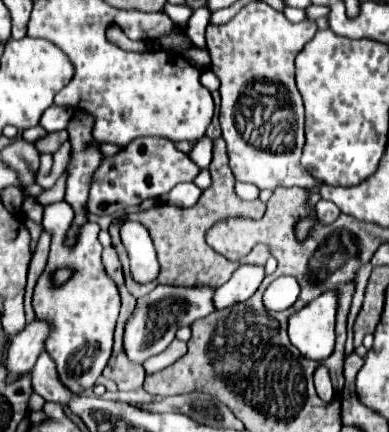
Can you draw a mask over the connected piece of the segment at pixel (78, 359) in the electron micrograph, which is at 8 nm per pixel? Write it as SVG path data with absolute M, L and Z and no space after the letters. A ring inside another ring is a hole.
M54 202L44 208L44 232L52 236L50 254L44 272L40 274L34 296L32 296L32 308L38 320L44 320L50 324L48 340L44 342L46 352L56 362L58 378L60 382L72 392L82 394L84 390L92 388L96 378L102 374L110 352L112 352L112 338L114 338L114 326L120 310L120 296L116 290L116 284L108 278L104 272L104 266L100 262L100 242L98 242L98 224L86 222L80 236L86 234L86 238L78 236L78 244L68 250L64 248L62 240L66 236L66 230L74 218L74 212L70 204L66 202ZM72 266L72 280L66 280L66 284L54 286L52 272L56 268L70 268Z

